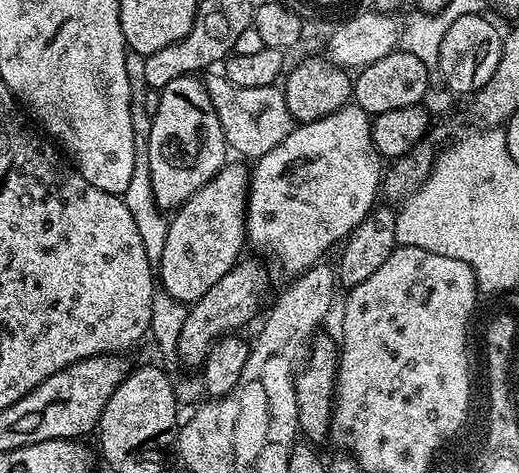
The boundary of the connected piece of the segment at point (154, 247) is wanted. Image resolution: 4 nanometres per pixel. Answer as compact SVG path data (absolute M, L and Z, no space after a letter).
M126 49L124 56L124 66L126 67L128 88L129 88L129 109L131 110L132 133L135 136L135 163L131 174L130 185L122 193L121 197L127 210L135 219L135 226L138 227L139 236L143 241L143 248L147 253L150 263L160 263L164 243L167 242L167 230L169 229L168 219L155 202L154 191L151 187L150 155L148 147L151 138L152 113L146 110L146 94L149 91L146 78L144 77L144 67L146 56L139 54L133 49Z

